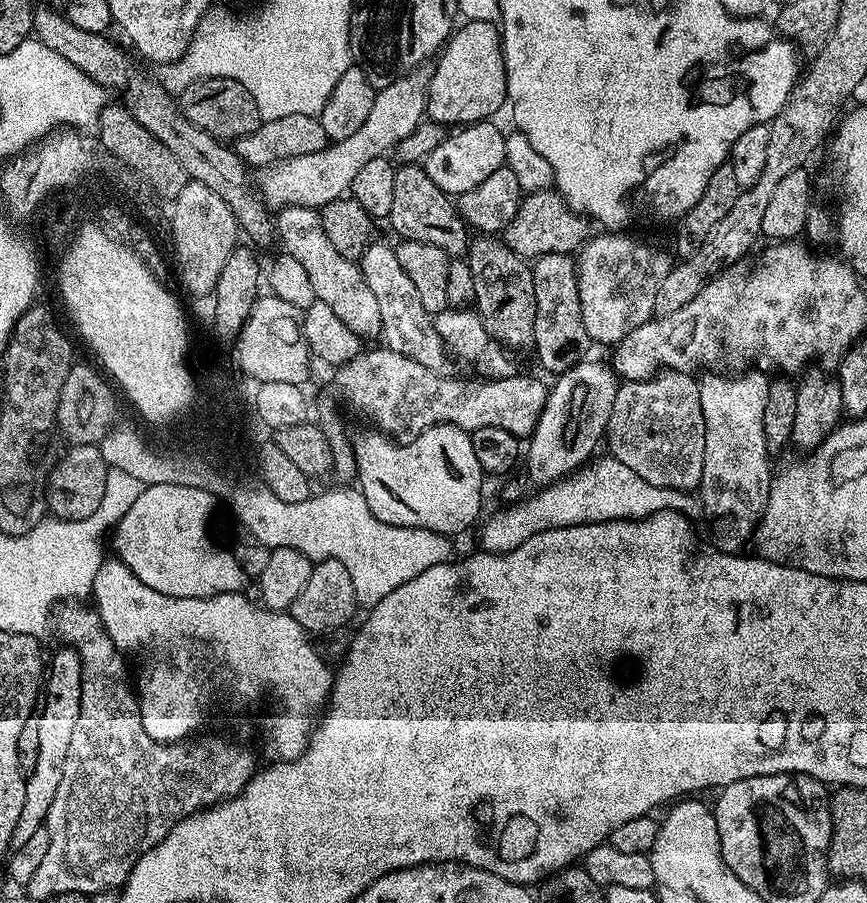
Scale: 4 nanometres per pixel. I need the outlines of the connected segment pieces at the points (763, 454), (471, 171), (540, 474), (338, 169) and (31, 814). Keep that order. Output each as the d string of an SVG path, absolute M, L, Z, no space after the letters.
M744 370L741 376L716 376L720 374L704 374L699 377L700 401L702 414L706 422L706 458L702 462L702 478L698 495L704 512L710 519L716 520L712 528L716 531L715 547L722 552L739 553L744 543L753 539L760 515L768 504L768 485L774 475L773 465L768 465L770 453L766 434L762 426L762 414L766 411L766 394L769 377L760 372Z
M496 122L469 124L453 132L456 133L453 136L452 133L445 135L444 141L434 146L434 150L430 150L430 154L424 157L422 166L434 186L453 198L459 198L466 194L466 190L474 190L478 182L490 178L494 170L505 167L506 142L505 133L500 132Z
M585 358L578 364L565 367L564 371L555 377L556 385L551 385L548 397L544 403L542 414L536 423L536 429L526 440L526 460L528 456L528 480L532 486L547 486L557 480L581 469L593 459L596 447L601 447L605 439L607 423L610 422L610 412L618 387L618 377L607 363L599 364L593 358Z
M417 66L411 72L406 72L394 82L390 82L390 86L379 89L374 98L374 106L370 106L366 122L362 122L362 127L355 134L350 134L350 138L329 143L327 148L314 154L302 154L259 169L255 173L254 184L269 209L279 210L295 204L317 210L325 208L330 202L341 199L351 189L355 176L360 173L362 166L366 166L366 162L371 162L379 156L388 156L396 144L402 142L402 138L410 138L410 134L414 134L416 127L425 119L428 107L428 83L432 77L432 68L424 67Z
M60 646L46 664L46 675L42 681L42 703L35 717L38 722L38 758L34 762L34 770L26 774L26 799L22 802L22 814L18 818L18 826L14 826L12 848L22 846L34 835L34 830L45 827L50 814L50 802L54 802L54 794L58 794L58 786L62 782L62 769L66 767L66 753L70 750L70 738L74 734L74 726L78 726L78 714L82 702L82 686L84 685L84 664L74 649Z

